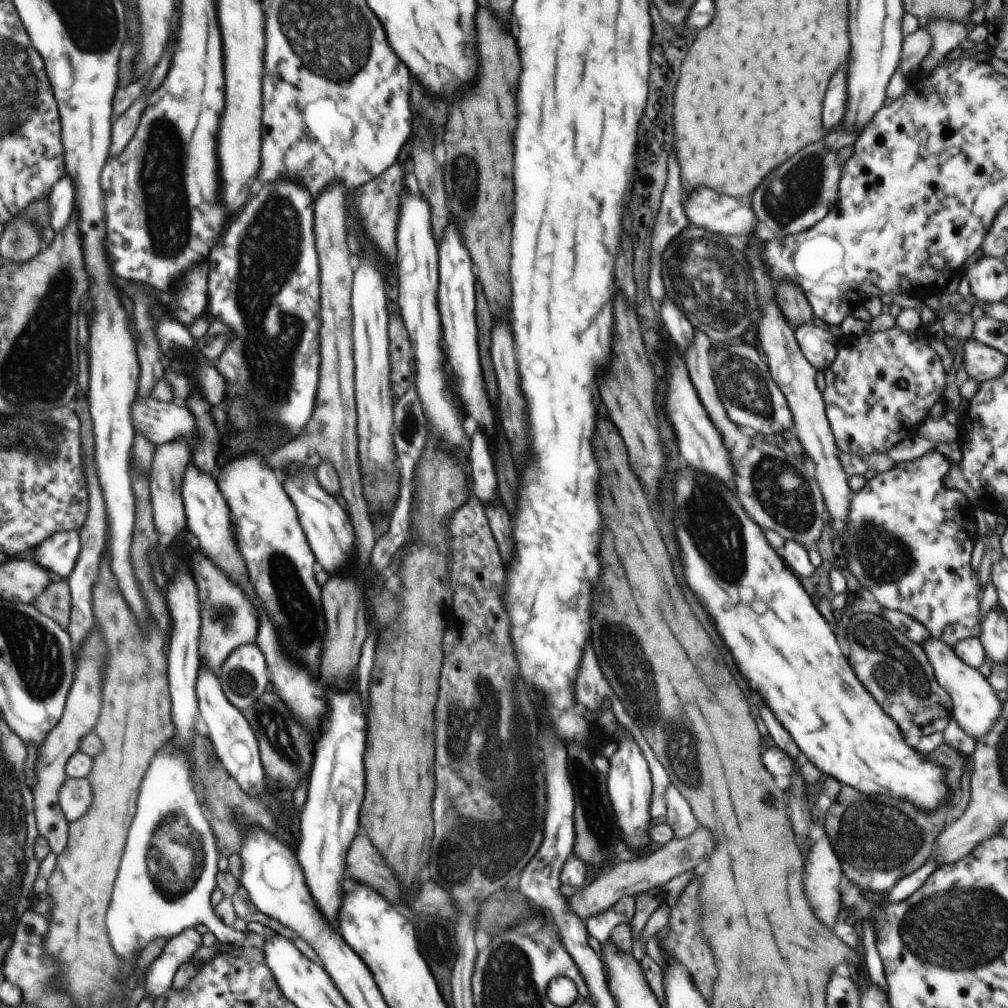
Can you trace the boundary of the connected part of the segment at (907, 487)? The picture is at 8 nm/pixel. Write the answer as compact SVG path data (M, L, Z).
M934 450L928 451L912 461L896 463L890 470L878 473L872 479L867 480L866 484L858 492L851 493L847 529L843 534L843 559L846 567L850 569L850 572L858 580L857 582L866 590L869 590L870 594L874 594L874 598L876 598L882 608L899 610L901 613L907 614L920 624L923 624L932 637L940 639L954 648L957 642L965 638L978 637L981 633L978 612L980 612L982 592L979 588L977 573L975 574L970 566L972 549L978 540L976 520L974 519L976 506L968 501L962 491L948 489L944 484L944 476L949 474L950 466L950 460L942 453Z

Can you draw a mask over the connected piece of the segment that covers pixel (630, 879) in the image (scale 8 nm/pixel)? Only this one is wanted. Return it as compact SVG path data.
M697 828L690 837L685 839L674 837L663 848L659 848L653 853L629 861L619 860L610 870L596 878L582 893L576 892L574 896L567 898L569 907L574 909L575 913L577 912L582 919L586 920L594 913L607 911L622 897L636 897L651 888L664 886L675 876L680 876L680 874L688 872L692 868L701 870L704 854L706 854L706 844L708 844L708 854L710 854L714 850L712 834L704 828Z

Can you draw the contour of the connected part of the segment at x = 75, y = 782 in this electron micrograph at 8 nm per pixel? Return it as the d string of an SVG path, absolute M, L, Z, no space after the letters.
M67 777L59 794L59 802L69 822L78 821L86 813L88 806L92 806L93 792L90 782L84 777Z

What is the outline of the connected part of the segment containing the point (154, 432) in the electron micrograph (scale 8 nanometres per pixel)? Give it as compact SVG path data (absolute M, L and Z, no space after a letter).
M152 396L140 397L134 404L136 432L153 442L155 446L186 438L189 447L198 441L195 416L187 408L156 400Z

